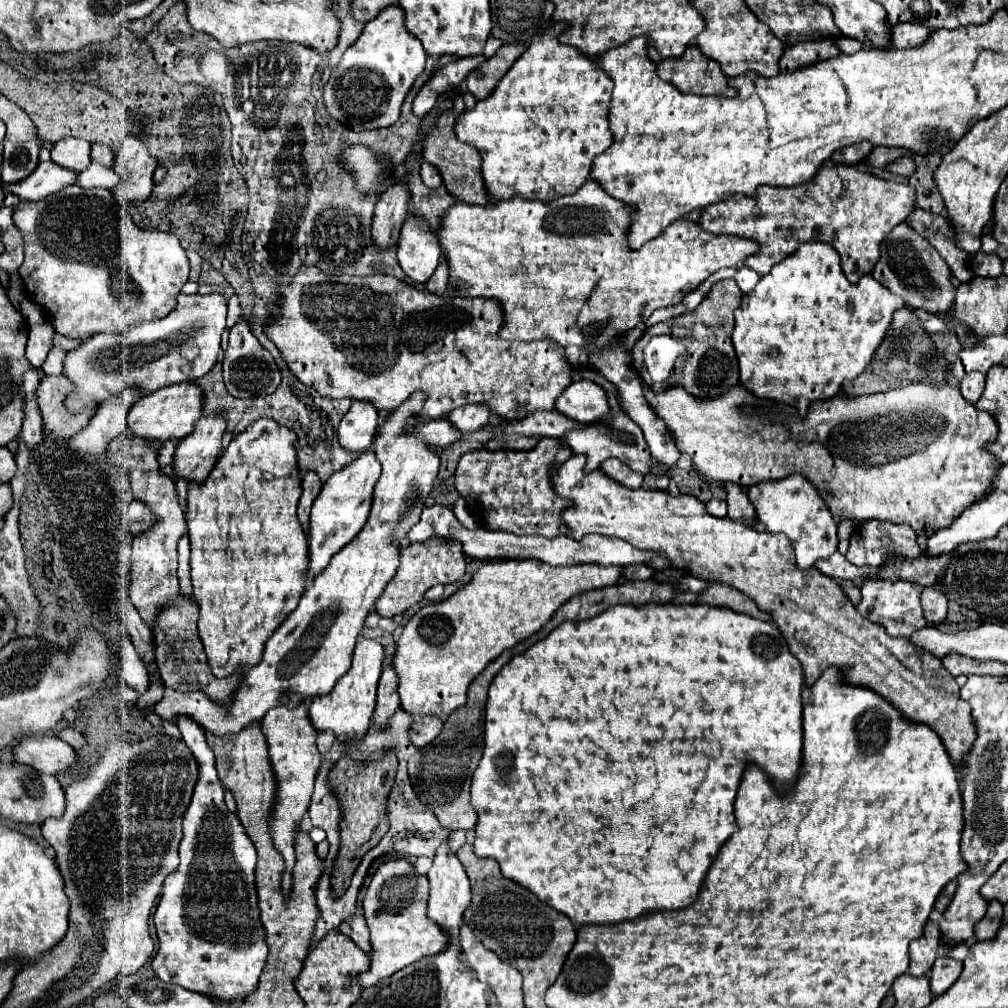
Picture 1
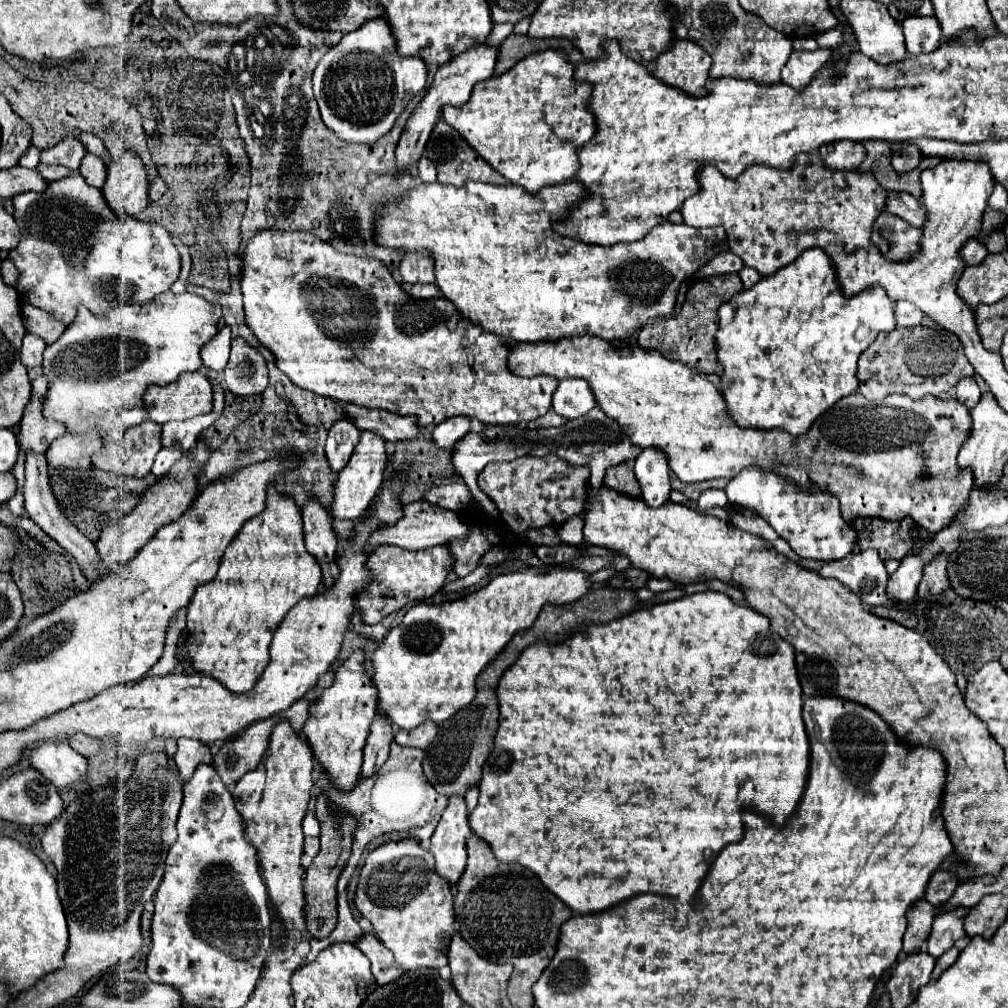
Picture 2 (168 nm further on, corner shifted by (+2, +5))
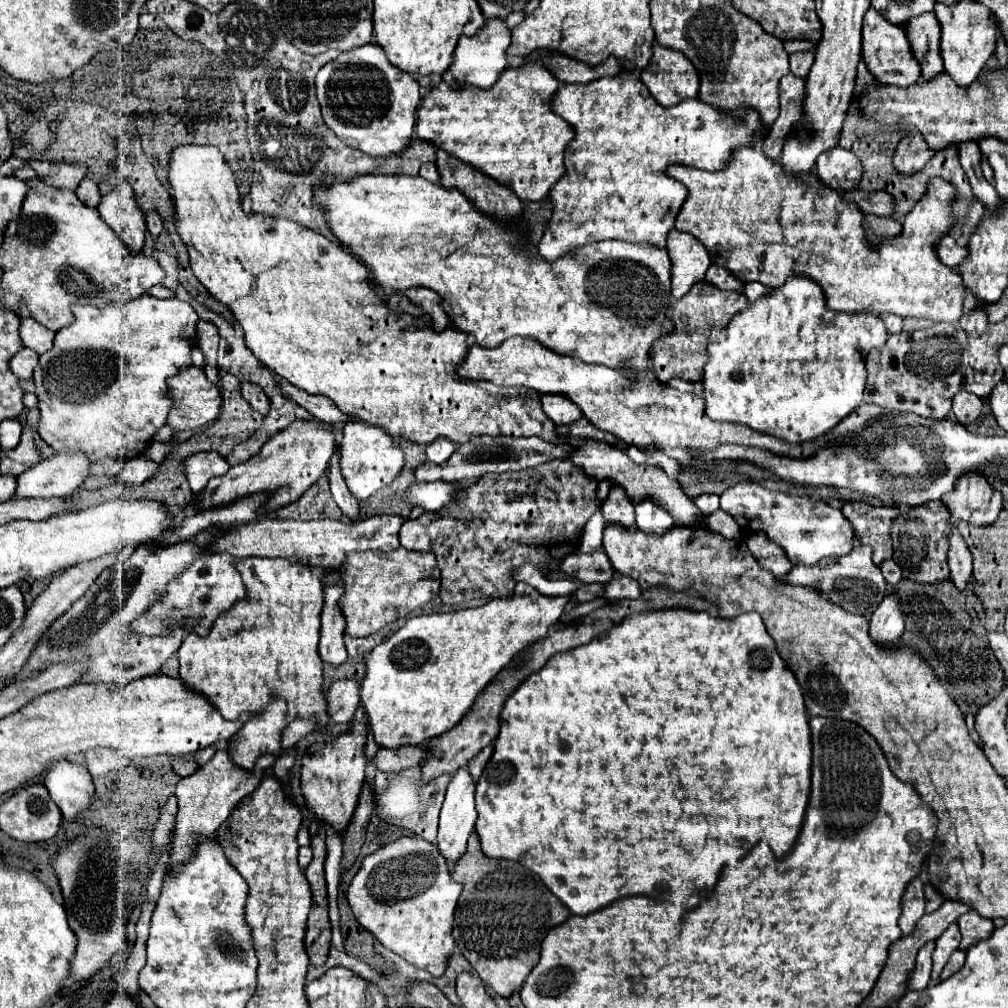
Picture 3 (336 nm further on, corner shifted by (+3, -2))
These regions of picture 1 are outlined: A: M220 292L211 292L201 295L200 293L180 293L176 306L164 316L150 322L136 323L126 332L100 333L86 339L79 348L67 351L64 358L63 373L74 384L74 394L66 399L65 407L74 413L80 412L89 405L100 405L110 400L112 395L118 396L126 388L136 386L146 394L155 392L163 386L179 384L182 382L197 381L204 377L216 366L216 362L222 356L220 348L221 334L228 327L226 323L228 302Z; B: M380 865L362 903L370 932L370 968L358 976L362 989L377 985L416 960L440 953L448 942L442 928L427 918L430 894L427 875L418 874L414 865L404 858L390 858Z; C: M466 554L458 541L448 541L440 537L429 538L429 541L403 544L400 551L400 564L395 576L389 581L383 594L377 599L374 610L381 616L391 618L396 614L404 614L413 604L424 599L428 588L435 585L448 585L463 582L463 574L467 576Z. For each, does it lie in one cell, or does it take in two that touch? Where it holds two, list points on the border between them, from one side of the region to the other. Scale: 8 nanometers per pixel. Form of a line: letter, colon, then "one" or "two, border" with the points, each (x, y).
A: one
B: one
C: one

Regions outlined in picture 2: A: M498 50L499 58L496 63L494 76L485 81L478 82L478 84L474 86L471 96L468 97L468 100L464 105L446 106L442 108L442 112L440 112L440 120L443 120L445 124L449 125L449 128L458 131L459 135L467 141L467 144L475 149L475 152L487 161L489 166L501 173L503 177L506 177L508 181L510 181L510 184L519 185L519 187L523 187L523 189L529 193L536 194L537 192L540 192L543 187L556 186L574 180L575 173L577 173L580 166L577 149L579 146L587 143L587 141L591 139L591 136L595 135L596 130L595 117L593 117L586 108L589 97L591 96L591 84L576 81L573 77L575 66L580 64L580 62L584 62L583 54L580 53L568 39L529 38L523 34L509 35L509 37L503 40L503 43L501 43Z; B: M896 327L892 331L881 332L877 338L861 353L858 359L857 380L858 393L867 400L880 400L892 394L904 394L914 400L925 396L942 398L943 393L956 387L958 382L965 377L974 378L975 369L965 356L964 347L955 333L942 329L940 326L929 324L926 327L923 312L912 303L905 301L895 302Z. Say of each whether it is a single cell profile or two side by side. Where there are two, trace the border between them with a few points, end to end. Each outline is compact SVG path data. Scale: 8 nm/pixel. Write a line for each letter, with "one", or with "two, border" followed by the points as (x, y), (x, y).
A: two, border (574, 66), (560, 49), (548, 48), (524, 56), (507, 70), (494, 76)
B: two, border (924, 323), (913, 326), (896, 326)

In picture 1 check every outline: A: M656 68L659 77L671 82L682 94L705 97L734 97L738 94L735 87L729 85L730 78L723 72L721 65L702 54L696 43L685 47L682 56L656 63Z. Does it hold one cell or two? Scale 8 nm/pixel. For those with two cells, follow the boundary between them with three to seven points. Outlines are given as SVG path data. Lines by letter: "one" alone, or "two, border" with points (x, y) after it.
A: one

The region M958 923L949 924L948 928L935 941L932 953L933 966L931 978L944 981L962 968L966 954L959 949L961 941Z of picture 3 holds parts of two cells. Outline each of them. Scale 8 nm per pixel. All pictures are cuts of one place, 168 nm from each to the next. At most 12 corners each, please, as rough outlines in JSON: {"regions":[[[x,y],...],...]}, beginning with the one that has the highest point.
{"regions":[[[958,923],[935,941],[931,978],[938,980],[944,965],[961,941]],[[956,950],[944,965],[940,981],[953,976],[965,961],[966,954]]]}

